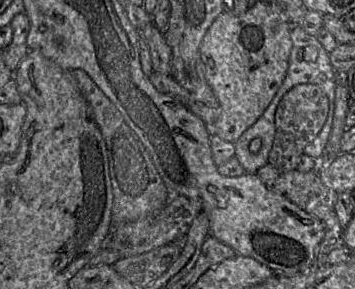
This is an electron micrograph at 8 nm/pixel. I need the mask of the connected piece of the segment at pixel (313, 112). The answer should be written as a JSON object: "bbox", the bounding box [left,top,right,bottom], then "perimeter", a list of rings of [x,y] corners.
{"bbox":[268,84,329,171],"perimeter":[[[299,84],[287,91],[275,111],[275,137],[268,156],[268,164],[280,171],[298,168],[306,145],[320,133],[329,112],[329,99],[315,84]]]}

